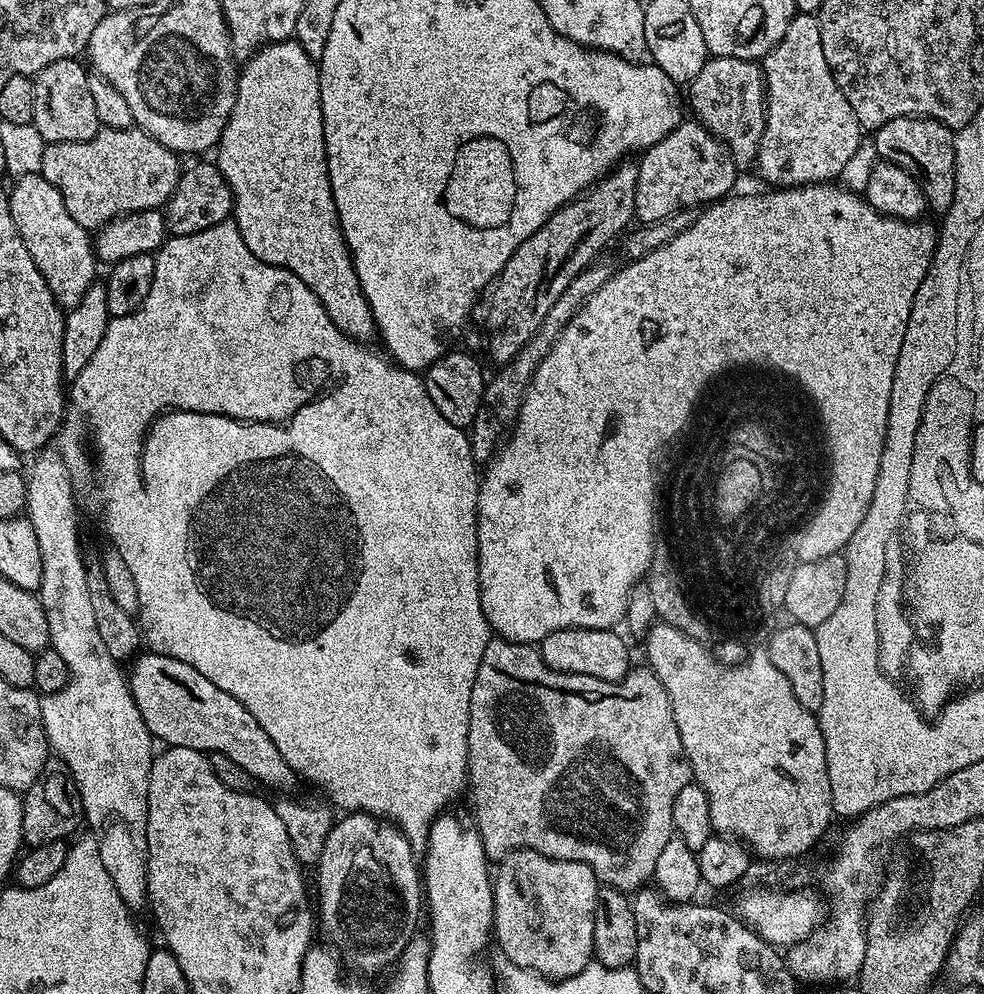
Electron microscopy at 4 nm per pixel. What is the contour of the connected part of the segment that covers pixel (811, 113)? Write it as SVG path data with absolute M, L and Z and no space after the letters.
M801 12L793 16L790 26L786 26L786 34L762 57L762 71L764 74L764 113L766 114L766 126L760 139L760 146L756 149L755 171L760 171L760 176L765 180L765 185L776 188L794 188L801 184L823 184L835 181L836 176L844 172L844 167L856 156L856 151L860 148L860 135L862 129L854 110L850 110L850 102L846 102L846 94L838 90L838 82L834 82L834 74L826 62L826 54L822 54L822 34L820 33L819 15L810 12Z

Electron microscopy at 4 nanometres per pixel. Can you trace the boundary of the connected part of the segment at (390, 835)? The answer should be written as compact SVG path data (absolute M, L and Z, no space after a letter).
M366 812L341 817L333 823L314 868L316 888L320 891L320 924L328 935L327 943L347 967L349 964L356 972L391 969L417 935L416 923L422 920L422 872L418 867L418 856L395 824Z

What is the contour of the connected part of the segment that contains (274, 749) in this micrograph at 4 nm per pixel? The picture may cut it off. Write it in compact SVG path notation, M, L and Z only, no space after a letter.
M148 650L137 655L131 661L130 667L132 667L132 673L129 671L126 676L128 689L132 691L132 697L142 714L142 722L146 722L149 734L159 743L161 740L161 745L174 748L193 748L196 752L205 754L209 752L226 754L226 758L230 758L230 762L238 762L238 766L242 766L242 770L246 770L246 774L253 776L263 787L264 784L268 788L292 788L295 786L296 780L298 781L298 773L289 766L286 758L282 758L282 754L278 754L278 746L274 746L274 742L270 742L270 734L266 734L266 730L262 730L262 726L258 726L254 714L250 714L250 710L246 710L246 706L242 706L242 702L238 702L230 694L226 694L226 690L218 690L218 686L214 686L214 682L210 682L210 678L206 678L201 672L194 670L194 666L186 666L186 662L178 662L178 658L170 658L161 652Z

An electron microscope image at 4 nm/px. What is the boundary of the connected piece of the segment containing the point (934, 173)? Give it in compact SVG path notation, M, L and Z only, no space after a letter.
M903 116L875 129L874 136L877 157L902 166L902 170L916 177L929 209L933 208L937 214L947 212L950 202L954 202L956 185L956 137L953 129L924 116Z

